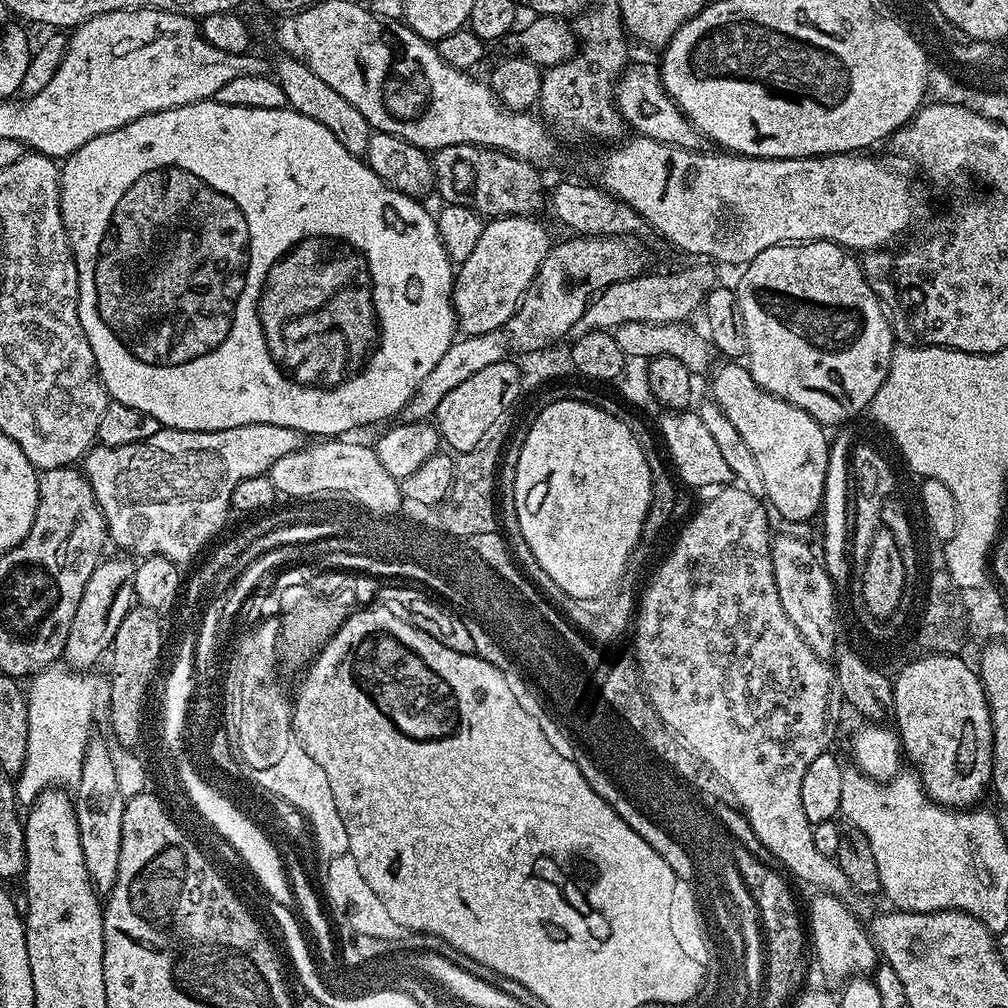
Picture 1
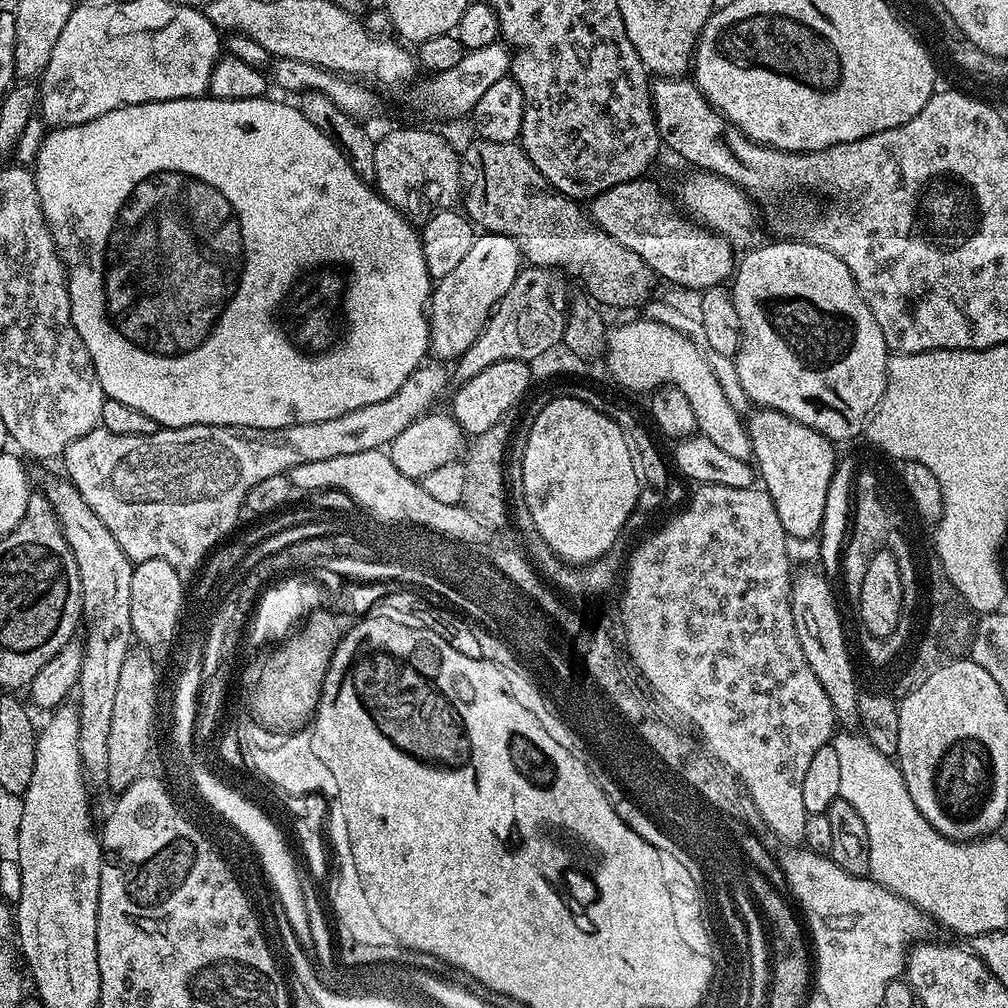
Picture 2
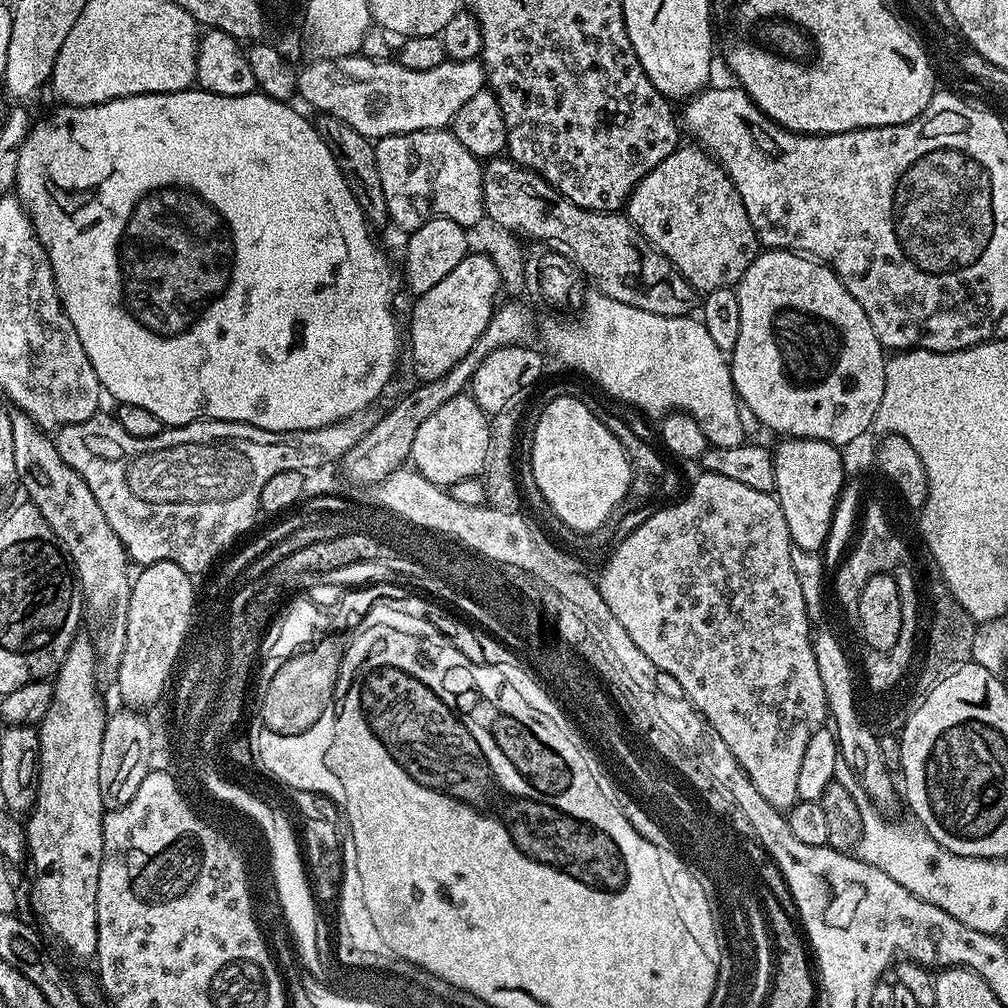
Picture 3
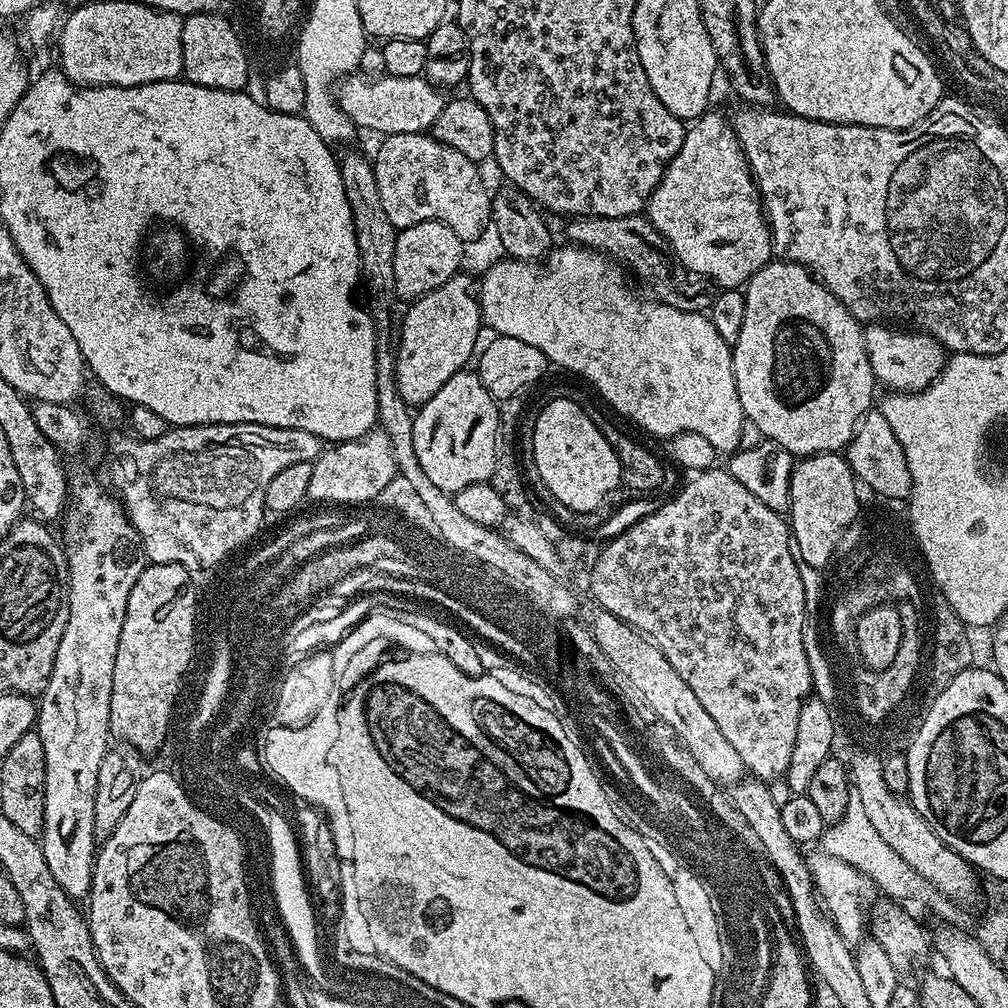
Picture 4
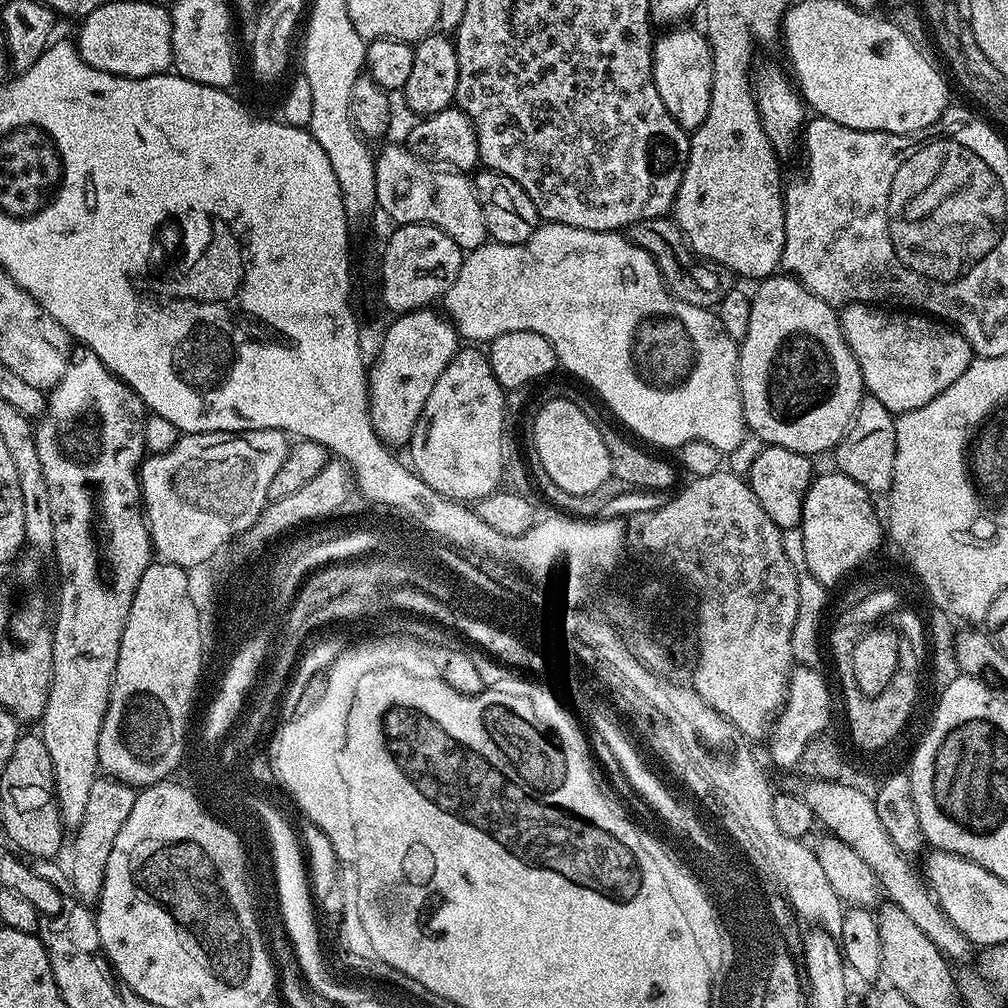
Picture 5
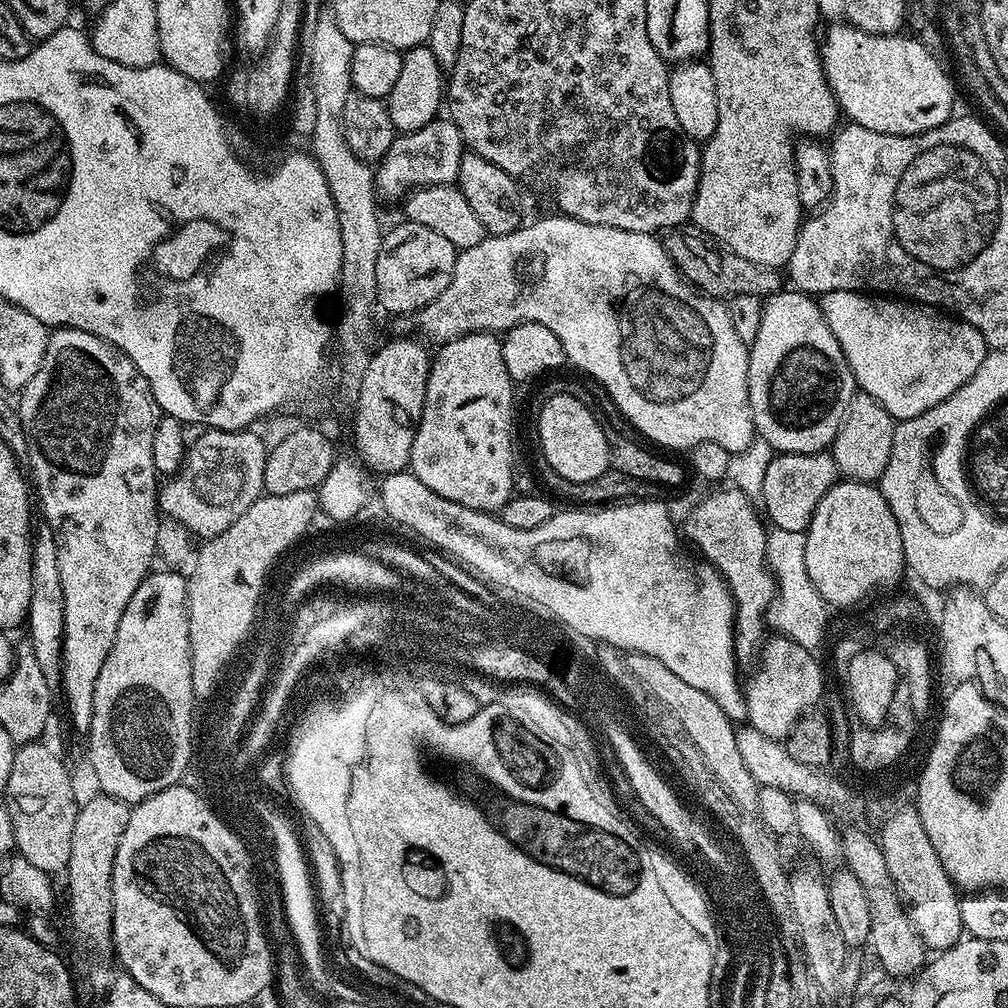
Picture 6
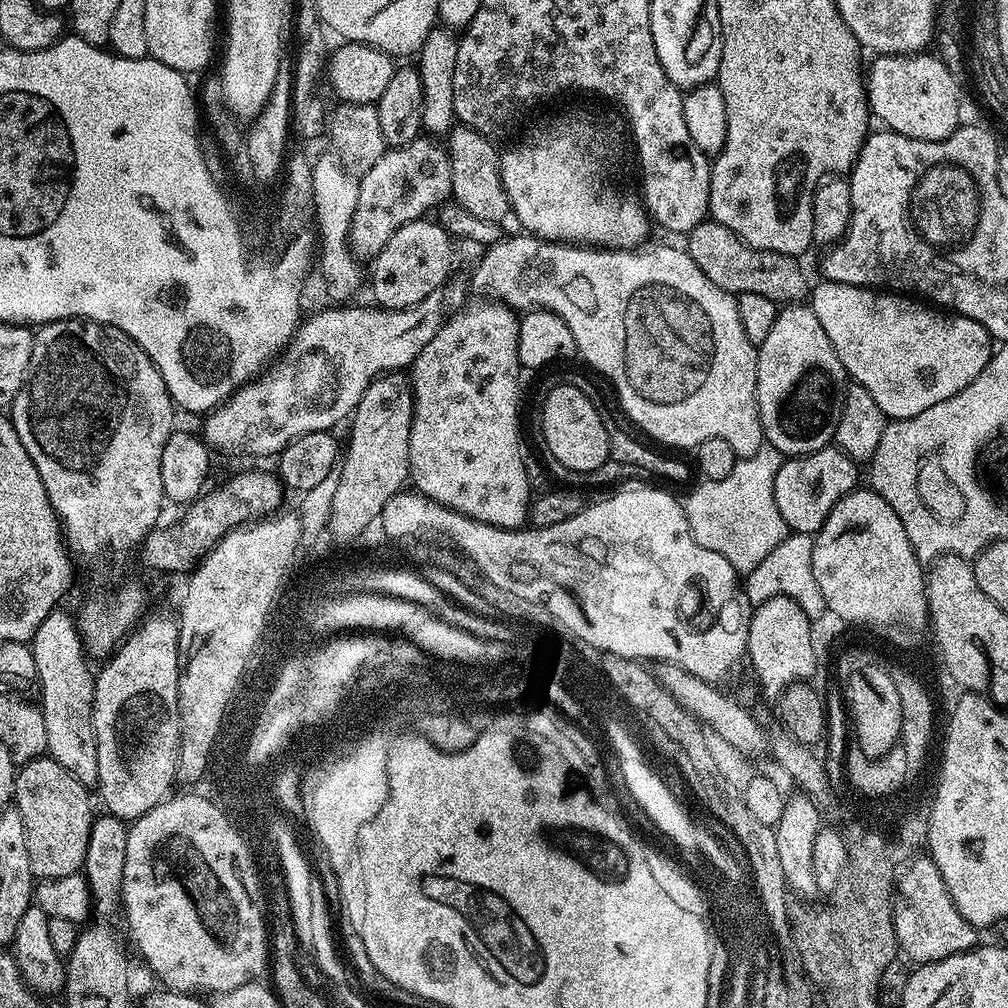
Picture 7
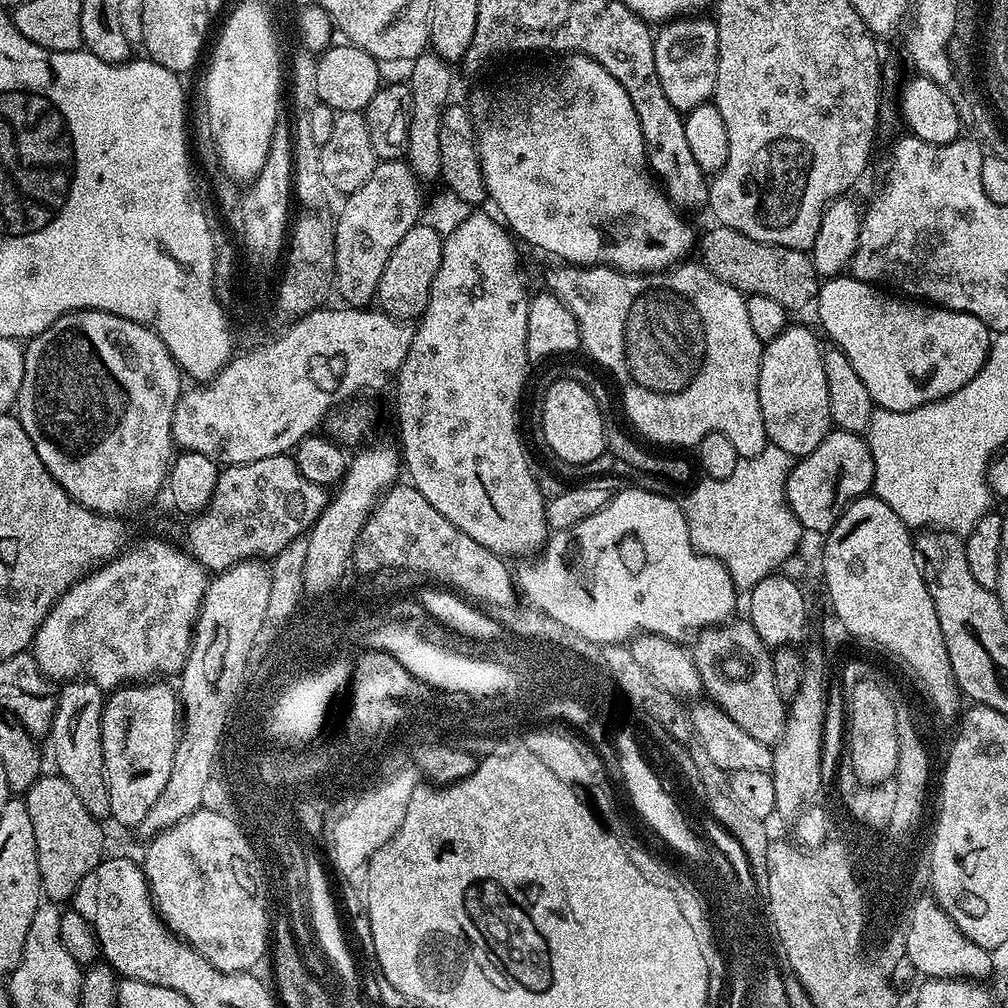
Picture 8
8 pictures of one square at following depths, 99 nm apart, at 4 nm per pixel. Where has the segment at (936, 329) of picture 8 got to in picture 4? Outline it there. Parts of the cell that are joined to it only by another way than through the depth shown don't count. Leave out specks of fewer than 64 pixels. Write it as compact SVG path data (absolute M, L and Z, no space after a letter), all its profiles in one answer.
M872 322L864 328L866 352L877 381L885 389L897 392L920 392L938 378L946 363L946 349L933 336L919 330L905 330L884 322Z

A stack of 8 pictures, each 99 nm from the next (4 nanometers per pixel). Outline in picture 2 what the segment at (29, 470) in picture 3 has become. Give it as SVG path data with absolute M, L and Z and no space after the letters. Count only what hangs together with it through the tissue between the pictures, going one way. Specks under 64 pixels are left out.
M61 478L52 480L42 488L43 494L50 502L58 522L62 526L62 532L70 550L74 554L74 562L78 562L78 578L80 579L80 593L84 603L82 613L83 623L88 624L88 637L83 637L84 658L80 671L80 683L78 685L78 711L80 714L80 729L78 730L78 748L82 754L82 766L84 775L89 785L101 786L108 782L108 759L107 752L110 750L110 714L114 714L114 698L118 691L118 677L122 674L122 662L126 662L128 653L134 646L134 633L130 622L130 582L132 581L132 569L134 561L118 546L118 538L106 530L102 518L86 506L86 498L78 494L71 480Z

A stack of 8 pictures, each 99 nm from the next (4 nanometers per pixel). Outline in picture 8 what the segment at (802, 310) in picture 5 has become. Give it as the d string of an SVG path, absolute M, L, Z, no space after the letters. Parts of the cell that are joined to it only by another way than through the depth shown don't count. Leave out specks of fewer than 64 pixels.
M793 323L782 330L778 338L764 345L760 356L758 374L758 402L762 410L762 422L769 441L775 447L786 450L793 458L803 458L811 454L814 446L826 438L833 427L830 418L830 390L826 390L826 370L824 369L824 348L820 340L808 328Z

